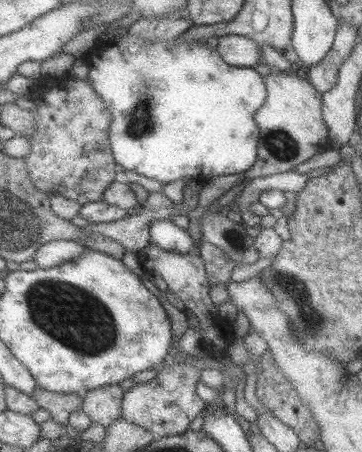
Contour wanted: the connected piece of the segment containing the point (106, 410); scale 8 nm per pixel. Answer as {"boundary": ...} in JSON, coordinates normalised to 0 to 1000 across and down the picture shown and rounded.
{"boundary":[[[326,850],[243,863],[232,872],[224,905],[251,923],[257,934],[287,938],[296,947],[334,920],[343,867]]]}

